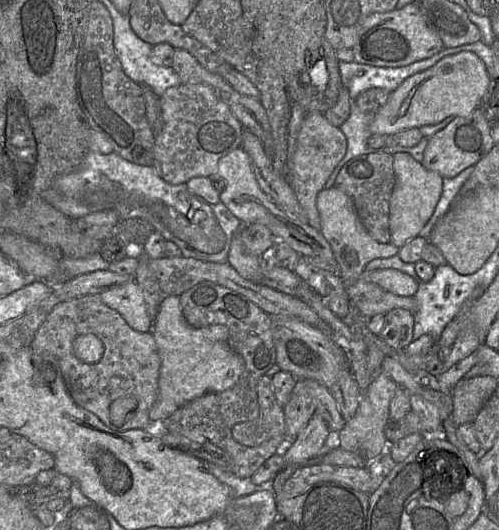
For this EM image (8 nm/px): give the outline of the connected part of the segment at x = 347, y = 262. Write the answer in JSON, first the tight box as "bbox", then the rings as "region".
{"bbox":[316,186,399,289],"region":[[[335,186],[323,188],[317,195],[316,204],[320,215],[320,233],[332,248],[339,265],[339,276],[347,289],[359,279],[370,261],[397,255],[399,249],[395,245],[379,243],[369,235],[357,215],[352,199]]]}

